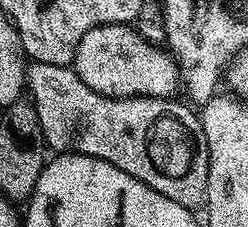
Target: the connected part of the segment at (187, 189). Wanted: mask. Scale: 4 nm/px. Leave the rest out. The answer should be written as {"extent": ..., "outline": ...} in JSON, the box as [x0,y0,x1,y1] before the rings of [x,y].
{"extent":[27,62,209,209],"outline":[[[30,62],[27,67],[27,95],[35,113],[39,113],[39,125],[43,129],[45,145],[50,152],[99,157],[99,161],[107,161],[115,165],[115,169],[131,173],[131,177],[151,185],[155,193],[163,193],[163,197],[179,201],[179,205],[197,209],[204,204],[209,168],[207,137],[203,137],[203,125],[198,112],[192,106],[184,102],[176,103],[178,100],[173,97],[107,97],[103,93],[95,93],[95,89],[88,87],[72,66],[34,62]]]}

